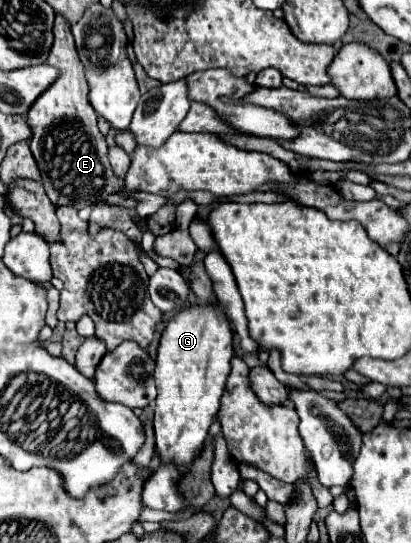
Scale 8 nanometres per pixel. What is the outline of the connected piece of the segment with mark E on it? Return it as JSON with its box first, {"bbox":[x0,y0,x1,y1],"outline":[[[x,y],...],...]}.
{"bbox":[27,16,125,206],"outline":[[[63,16],[55,18],[55,42],[51,48],[51,54],[47,58],[47,64],[55,66],[61,70],[61,76],[57,78],[55,86],[49,86],[39,98],[37,102],[31,106],[29,114],[27,114],[27,124],[33,130],[33,138],[29,140],[31,144],[31,152],[39,164],[41,170],[41,184],[49,196],[49,200],[55,206],[83,206],[89,204],[97,198],[105,198],[109,194],[115,192],[125,192],[125,180],[117,178],[111,170],[109,158],[107,158],[107,142],[105,136],[99,132],[97,128],[97,114],[93,110],[93,106],[89,104],[89,86],[87,86],[87,78],[85,78],[85,70],[83,64],[79,62],[79,54],[75,50],[75,42],[73,42],[73,34],[71,34],[71,26],[67,26],[67,20]]]}

